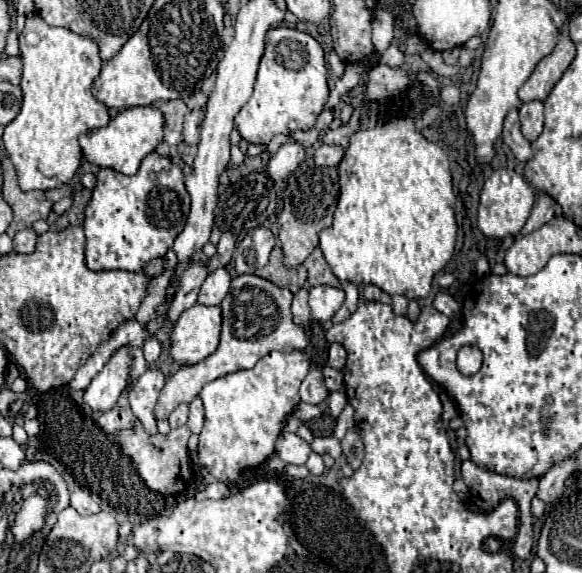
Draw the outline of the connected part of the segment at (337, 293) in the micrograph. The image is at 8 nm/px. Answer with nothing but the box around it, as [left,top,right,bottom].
[309,285,345,321]

